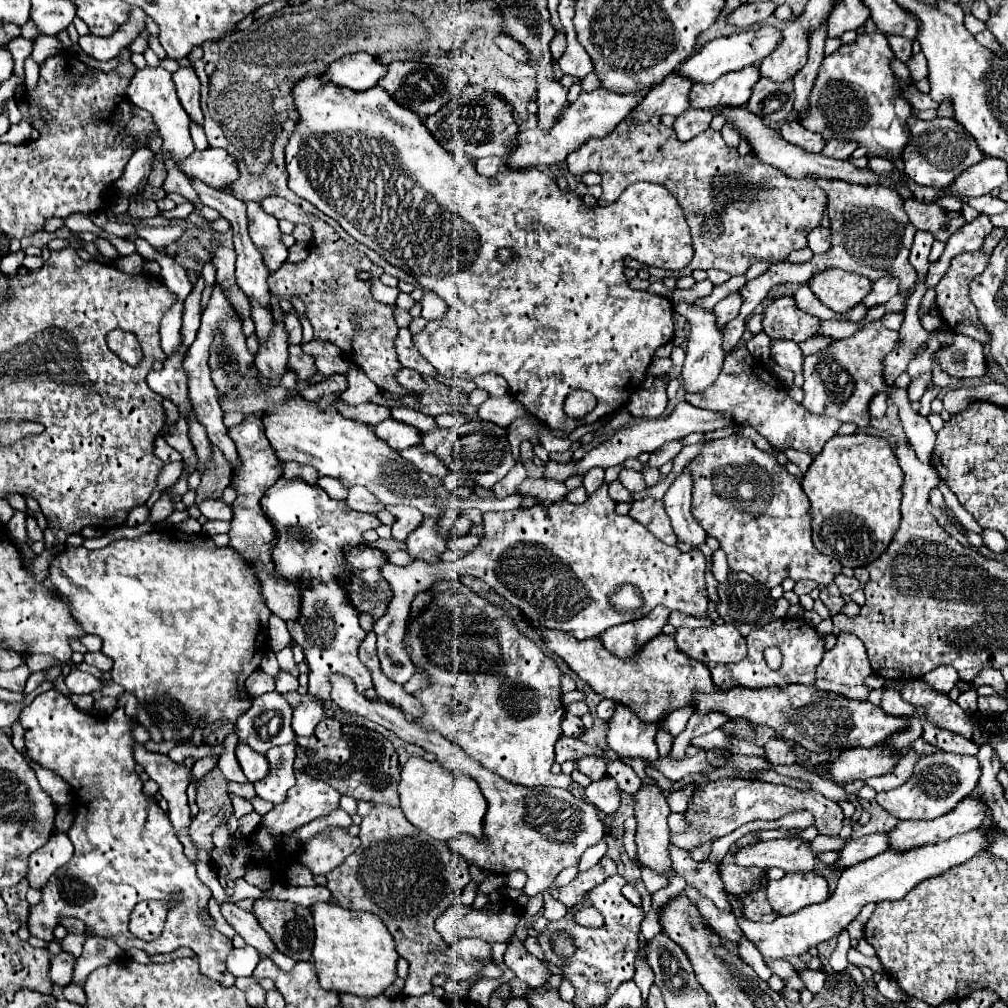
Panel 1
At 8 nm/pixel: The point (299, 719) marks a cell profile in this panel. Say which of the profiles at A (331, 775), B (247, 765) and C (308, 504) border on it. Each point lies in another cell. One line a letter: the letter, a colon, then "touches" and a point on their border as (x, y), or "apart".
A: touches (312, 731)
B: apart
C: touches (317, 697)

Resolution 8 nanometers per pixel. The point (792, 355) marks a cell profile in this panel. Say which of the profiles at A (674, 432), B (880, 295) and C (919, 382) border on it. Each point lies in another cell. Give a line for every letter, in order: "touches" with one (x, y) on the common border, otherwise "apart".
A: apart
B: apart
C: apart

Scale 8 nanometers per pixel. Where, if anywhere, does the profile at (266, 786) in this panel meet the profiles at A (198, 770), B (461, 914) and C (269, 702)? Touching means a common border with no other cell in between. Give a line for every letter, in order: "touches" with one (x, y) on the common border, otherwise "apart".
A: apart
B: apart
C: touches (279, 745)

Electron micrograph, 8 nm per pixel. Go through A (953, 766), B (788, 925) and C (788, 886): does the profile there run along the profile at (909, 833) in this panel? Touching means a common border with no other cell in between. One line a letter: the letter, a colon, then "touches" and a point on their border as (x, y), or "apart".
A: touches (940, 815)
B: touches (933, 842)
C: apart

